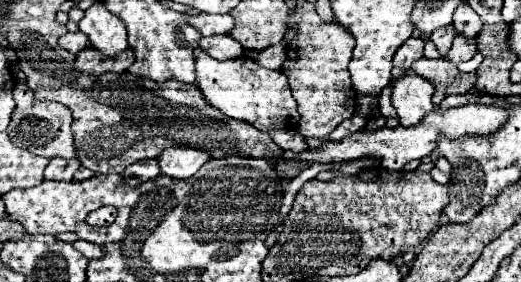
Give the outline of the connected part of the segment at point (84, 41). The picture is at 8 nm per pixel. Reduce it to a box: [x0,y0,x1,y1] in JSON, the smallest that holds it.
[59,31,89,53]

